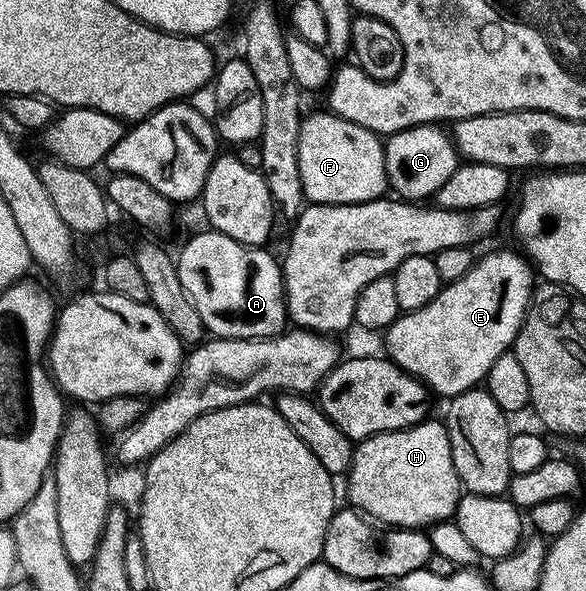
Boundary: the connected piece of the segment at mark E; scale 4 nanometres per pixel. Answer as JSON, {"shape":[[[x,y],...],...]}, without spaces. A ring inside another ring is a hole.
{"shape":[[[503,250],[500,254],[489,255],[488,258],[480,257],[474,268],[460,282],[452,282],[444,288],[437,300],[433,300],[433,304],[404,313],[385,334],[388,350],[386,353],[390,361],[400,366],[405,373],[418,378],[432,395],[440,394],[444,400],[482,387],[493,364],[497,364],[497,360],[501,360],[501,356],[505,356],[514,347],[531,308],[532,295],[536,291],[536,271],[532,263],[522,253],[519,254]]]}

